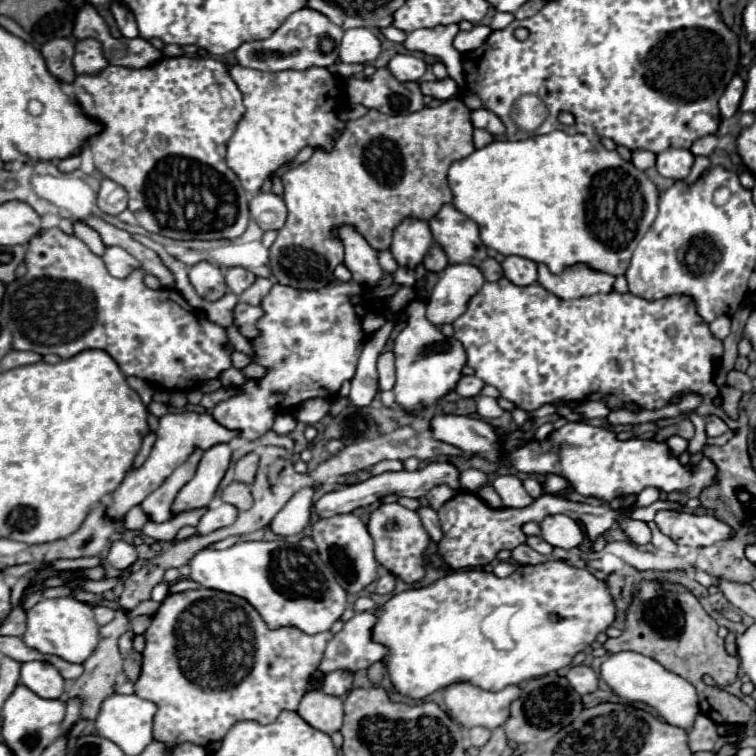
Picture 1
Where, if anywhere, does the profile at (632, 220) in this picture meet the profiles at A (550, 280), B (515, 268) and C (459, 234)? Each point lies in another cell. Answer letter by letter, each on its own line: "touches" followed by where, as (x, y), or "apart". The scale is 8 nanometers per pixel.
A: touches (575, 265)
B: touches (523, 257)
C: touches (475, 224)

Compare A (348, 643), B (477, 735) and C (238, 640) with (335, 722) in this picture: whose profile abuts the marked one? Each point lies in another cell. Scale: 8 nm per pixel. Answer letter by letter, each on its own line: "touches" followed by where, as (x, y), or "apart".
A: apart
B: apart
C: touches (300, 700)

